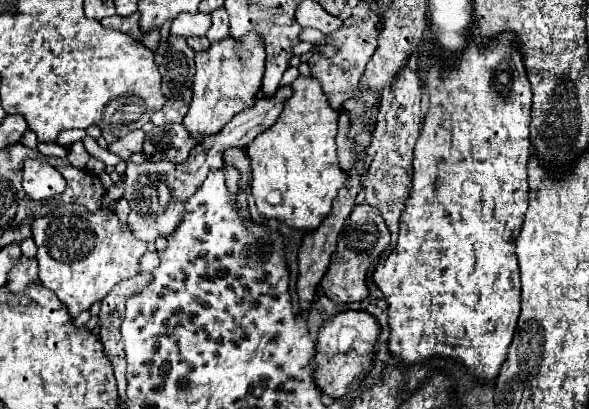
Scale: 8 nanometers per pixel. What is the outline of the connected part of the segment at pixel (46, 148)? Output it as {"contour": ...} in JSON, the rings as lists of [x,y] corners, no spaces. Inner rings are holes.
{"contour":[[[38,143],[38,151],[42,155],[54,155],[54,157],[66,157],[70,153],[68,147],[58,145],[58,143]]]}

